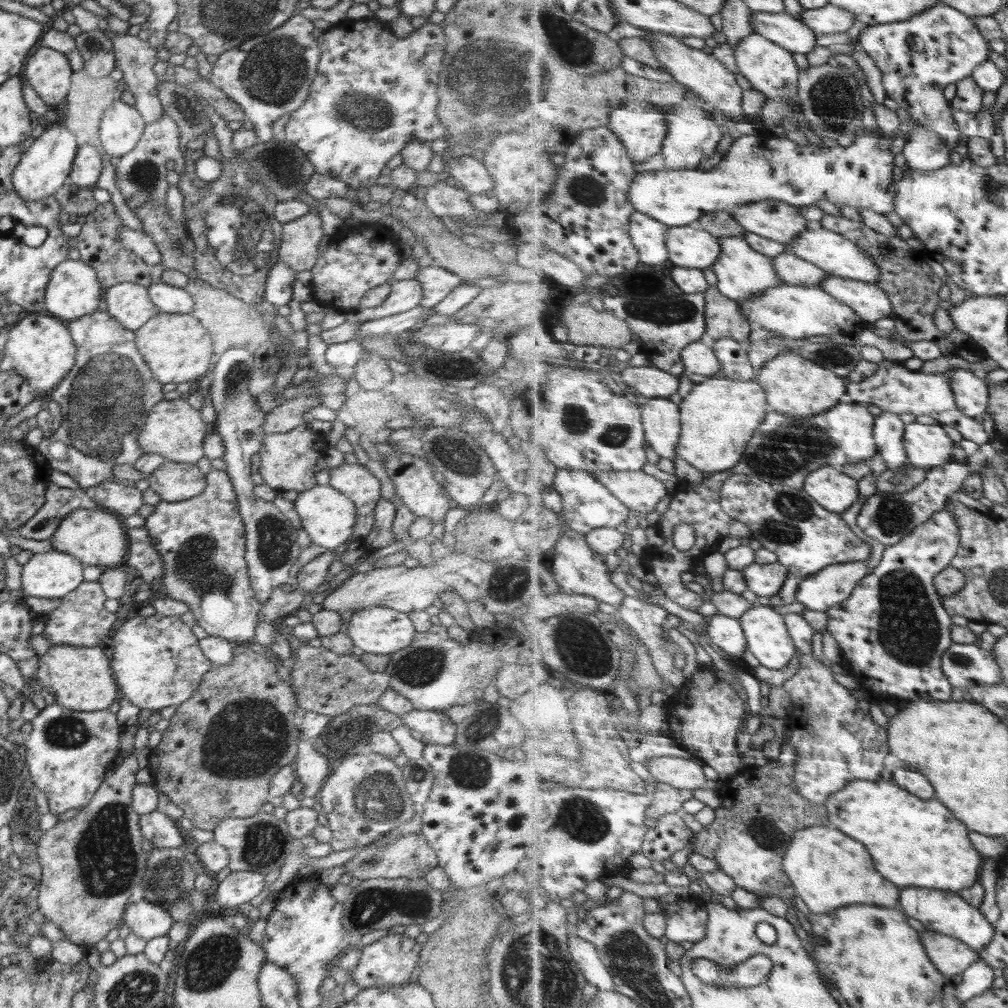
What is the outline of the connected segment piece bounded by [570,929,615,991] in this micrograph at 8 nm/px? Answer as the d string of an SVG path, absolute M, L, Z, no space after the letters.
M576 929L572 930L570 941L571 953L589 982L600 991L614 991L615 978L603 961L598 947L592 941L582 938Z

